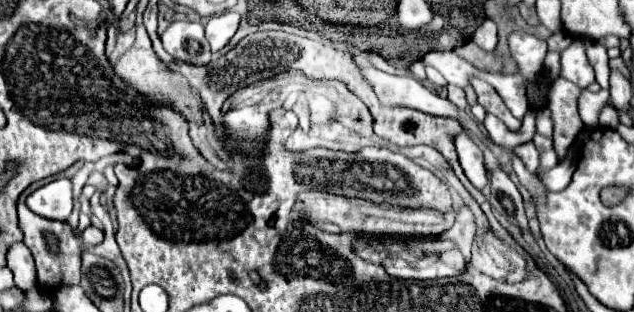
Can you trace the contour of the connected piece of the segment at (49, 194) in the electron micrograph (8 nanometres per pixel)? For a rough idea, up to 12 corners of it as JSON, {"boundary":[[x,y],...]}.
{"boundary":[[56,179],[26,205],[46,219],[72,213],[72,181]]}

